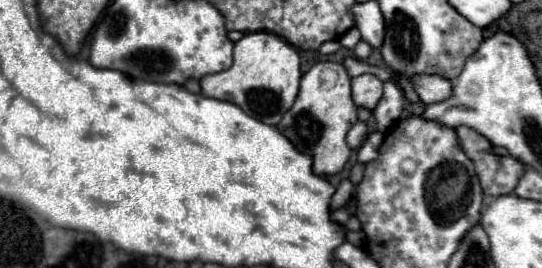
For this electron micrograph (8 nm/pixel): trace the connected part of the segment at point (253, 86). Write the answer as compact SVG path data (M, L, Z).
M249 32L235 42L233 66L229 70L201 78L201 94L231 102L263 124L277 126L281 116L293 106L300 80L301 59L294 46L273 32Z

